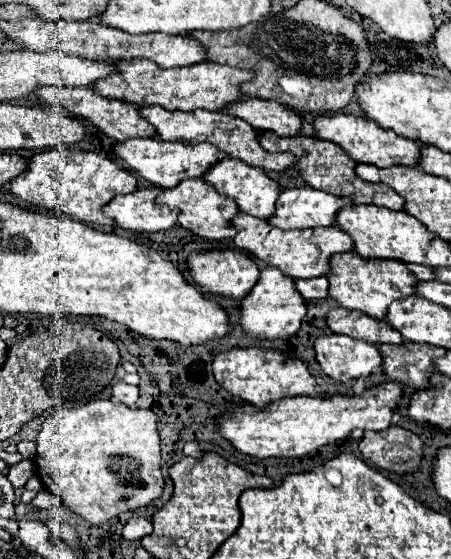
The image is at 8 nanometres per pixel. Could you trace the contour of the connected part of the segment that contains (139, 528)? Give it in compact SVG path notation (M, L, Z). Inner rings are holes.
M133 516L133 518L127 520L127 524L125 524L125 528L123 528L123 538L125 538L125 540L141 540L143 536L147 536L147 534L151 534L151 532L153 532L151 520Z

